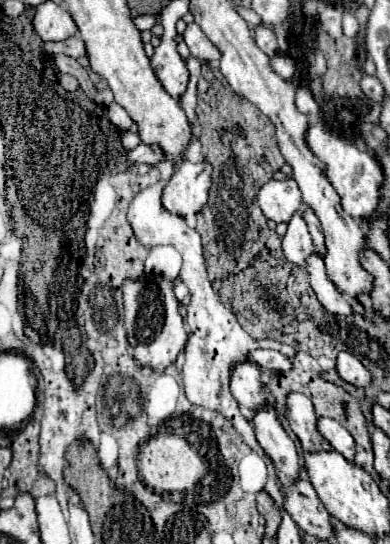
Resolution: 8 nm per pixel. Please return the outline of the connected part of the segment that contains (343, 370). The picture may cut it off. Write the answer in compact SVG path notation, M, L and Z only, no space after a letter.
M339 352L339 356L337 356L337 372L345 382L349 382L349 384L353 384L357 388L365 388L365 386L371 384L369 370L359 362L359 358L355 358L349 352Z

